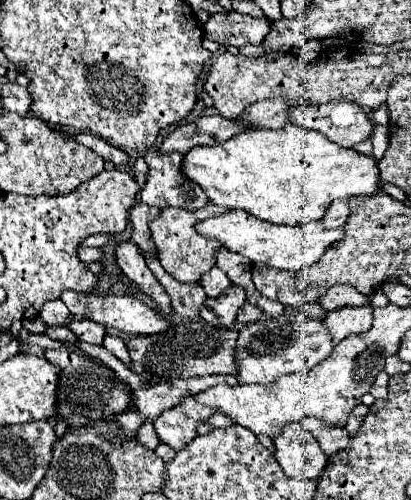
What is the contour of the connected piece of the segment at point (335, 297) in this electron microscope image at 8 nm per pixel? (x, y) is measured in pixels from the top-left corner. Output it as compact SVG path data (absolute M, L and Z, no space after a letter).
M335 285L331 289L325 291L325 295L321 297L319 305L325 309L325 311L335 311L335 309L341 309L343 305L351 305L351 307L361 307L369 301L369 297L361 295L359 291L355 291L355 287L349 287L349 285Z

